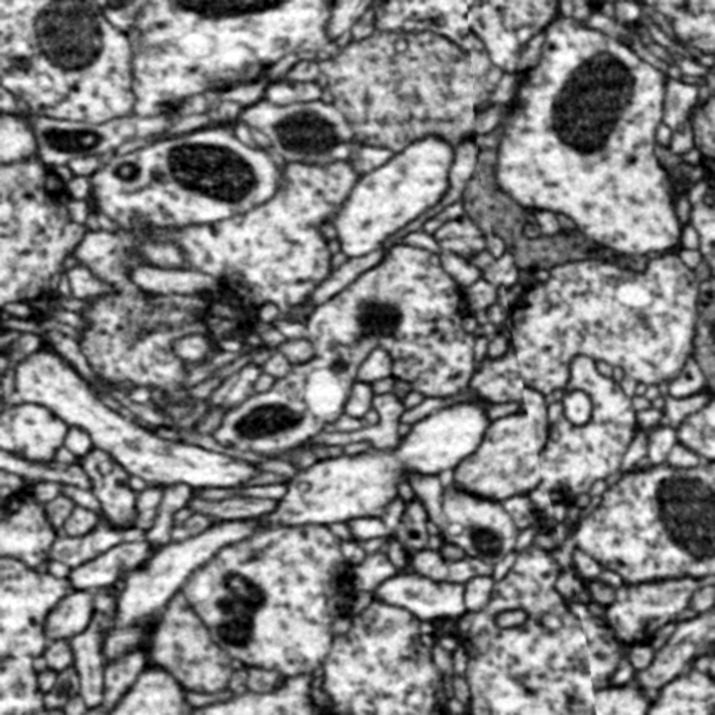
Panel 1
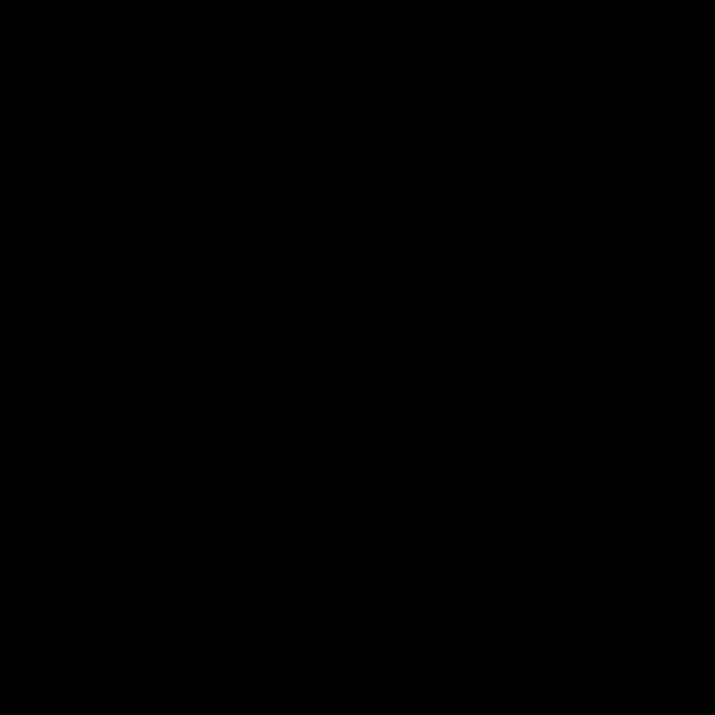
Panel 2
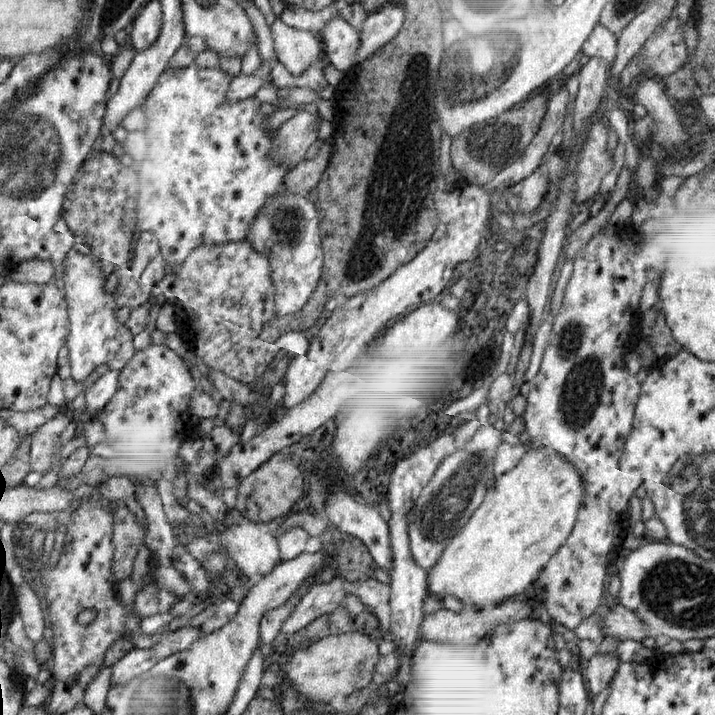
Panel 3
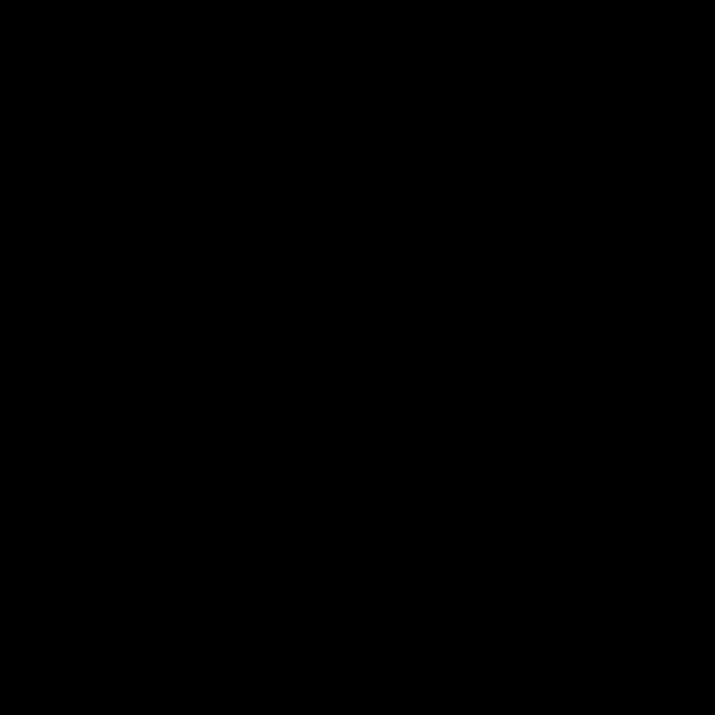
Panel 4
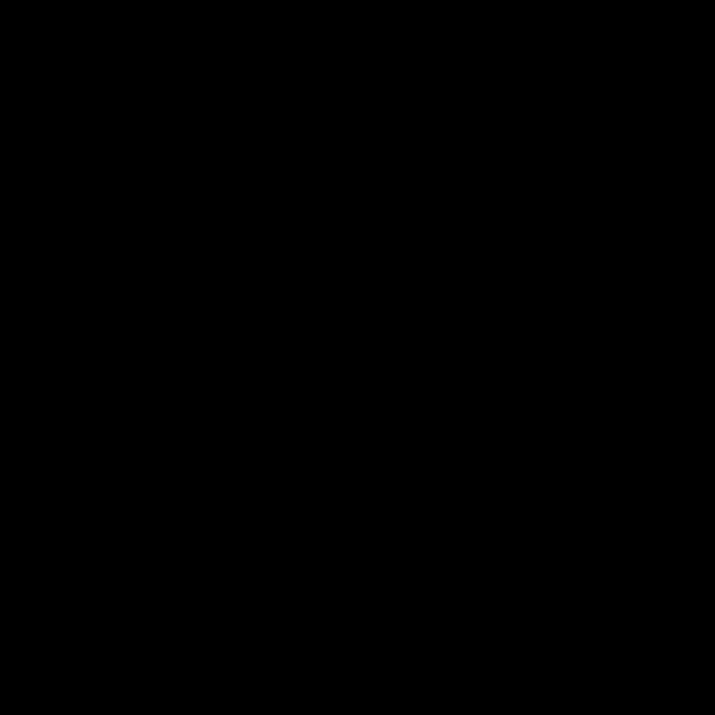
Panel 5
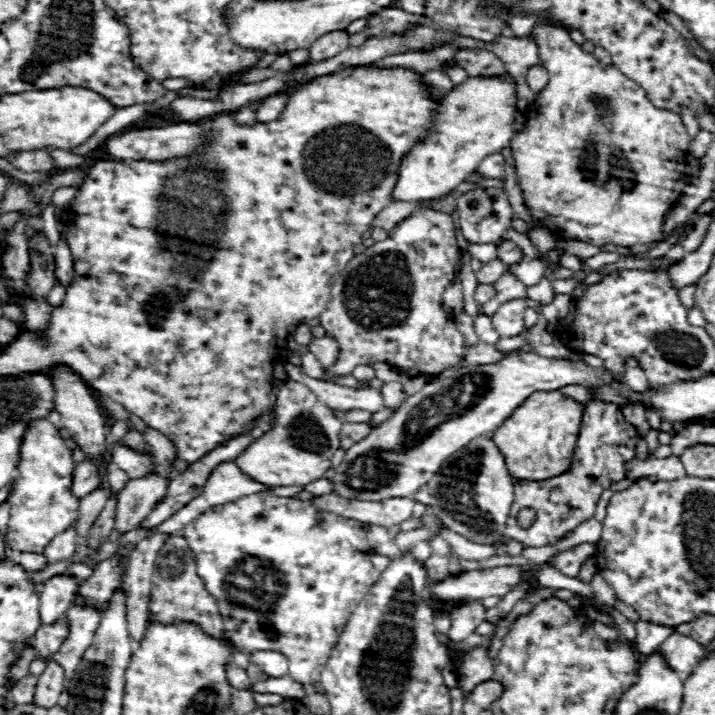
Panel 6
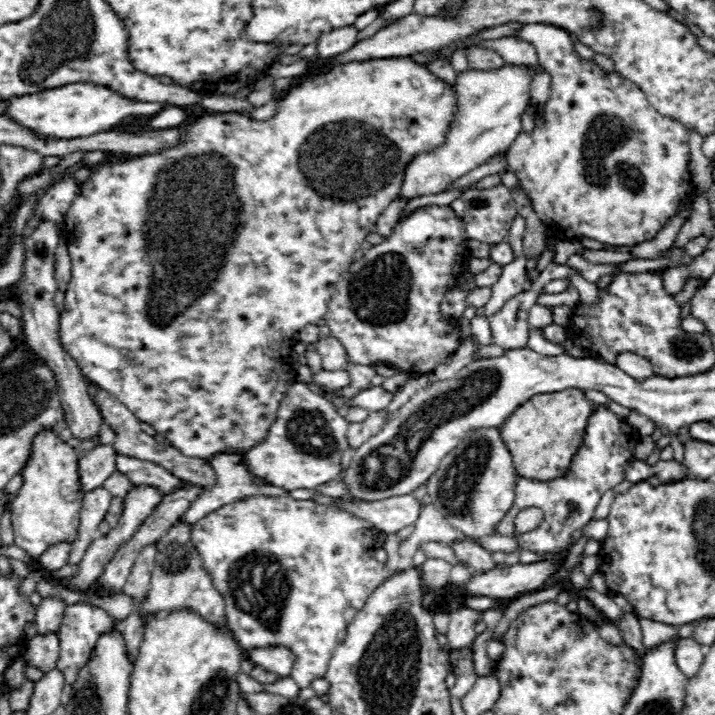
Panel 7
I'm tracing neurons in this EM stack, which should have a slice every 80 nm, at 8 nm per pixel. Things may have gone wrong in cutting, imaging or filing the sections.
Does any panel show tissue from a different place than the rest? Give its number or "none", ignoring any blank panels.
3

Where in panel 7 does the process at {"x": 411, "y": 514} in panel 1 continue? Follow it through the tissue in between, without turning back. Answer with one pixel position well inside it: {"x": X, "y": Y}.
{"x": 389, "y": 674}

